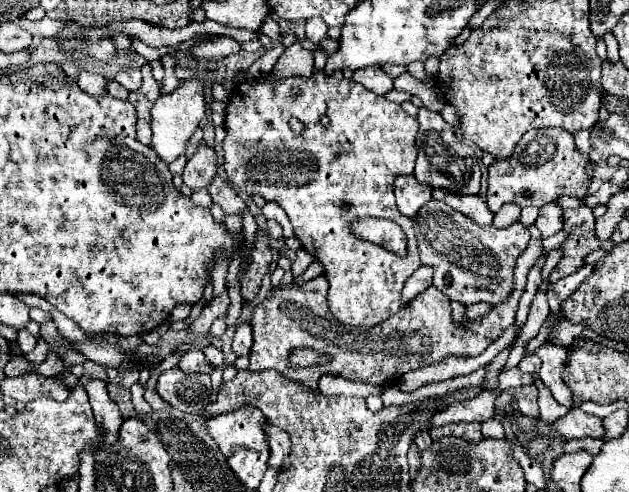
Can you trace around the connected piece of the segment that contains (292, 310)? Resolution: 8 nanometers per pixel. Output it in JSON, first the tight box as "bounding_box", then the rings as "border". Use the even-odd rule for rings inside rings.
{"bounding_box":[249,239,543,389],"border":[[[531,239],[527,249],[521,253],[521,257],[515,265],[513,271],[515,284],[511,297],[507,301],[503,301],[503,305],[497,305],[487,317],[475,319],[475,321],[462,326],[455,325],[451,318],[450,300],[443,293],[439,293],[432,285],[425,289],[419,297],[415,297],[415,301],[409,307],[403,307],[397,315],[389,317],[385,323],[379,323],[371,329],[347,329],[347,325],[343,327],[335,321],[333,313],[327,307],[327,277],[319,275],[311,281],[297,279],[291,285],[285,285],[285,287],[277,289],[275,293],[271,293],[263,303],[259,303],[253,309],[251,327],[253,327],[255,343],[253,343],[251,353],[249,353],[249,369],[253,373],[261,373],[265,369],[275,369],[275,371],[303,383],[309,389],[317,389],[317,379],[325,373],[333,373],[333,375],[341,375],[341,377],[351,379],[351,381],[361,381],[361,383],[371,383],[371,385],[383,387],[387,383],[393,383],[395,375],[399,379],[411,369],[419,369],[421,365],[439,363],[449,355],[453,355],[453,357],[475,357],[475,355],[483,353],[487,349],[487,345],[493,343],[513,323],[513,310],[518,309],[519,299],[525,290],[525,283],[527,283],[527,273],[531,271],[531,267],[535,265],[535,261],[541,255],[543,255],[541,241]],[[295,349],[315,349],[315,351],[327,355],[329,361],[327,361],[327,365],[313,365],[313,367],[307,367],[307,369],[291,369],[289,357]]]}

